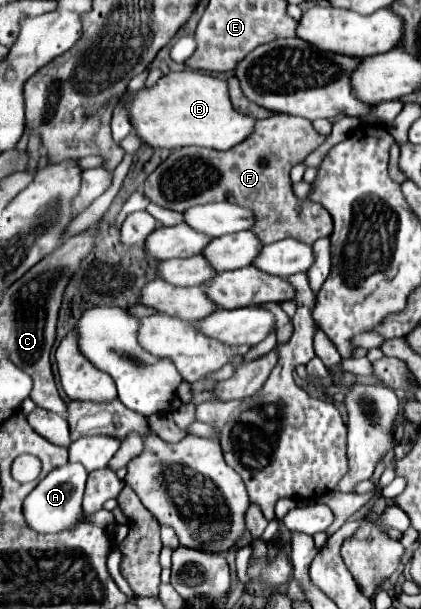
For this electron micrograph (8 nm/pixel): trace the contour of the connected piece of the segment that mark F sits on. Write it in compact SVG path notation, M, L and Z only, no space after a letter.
M272 115L260 119L250 141L242 141L230 151L202 149L202 147L182 147L168 155L164 163L146 179L144 195L172 211L186 211L194 205L214 203L214 201L234 201L238 205L250 205L258 209L258 229L252 229L262 237L262 243L274 243L286 237L314 243L320 237L330 237L332 217L320 203L300 201L292 191L290 169L304 161L326 137L318 135L310 121L290 115Z

